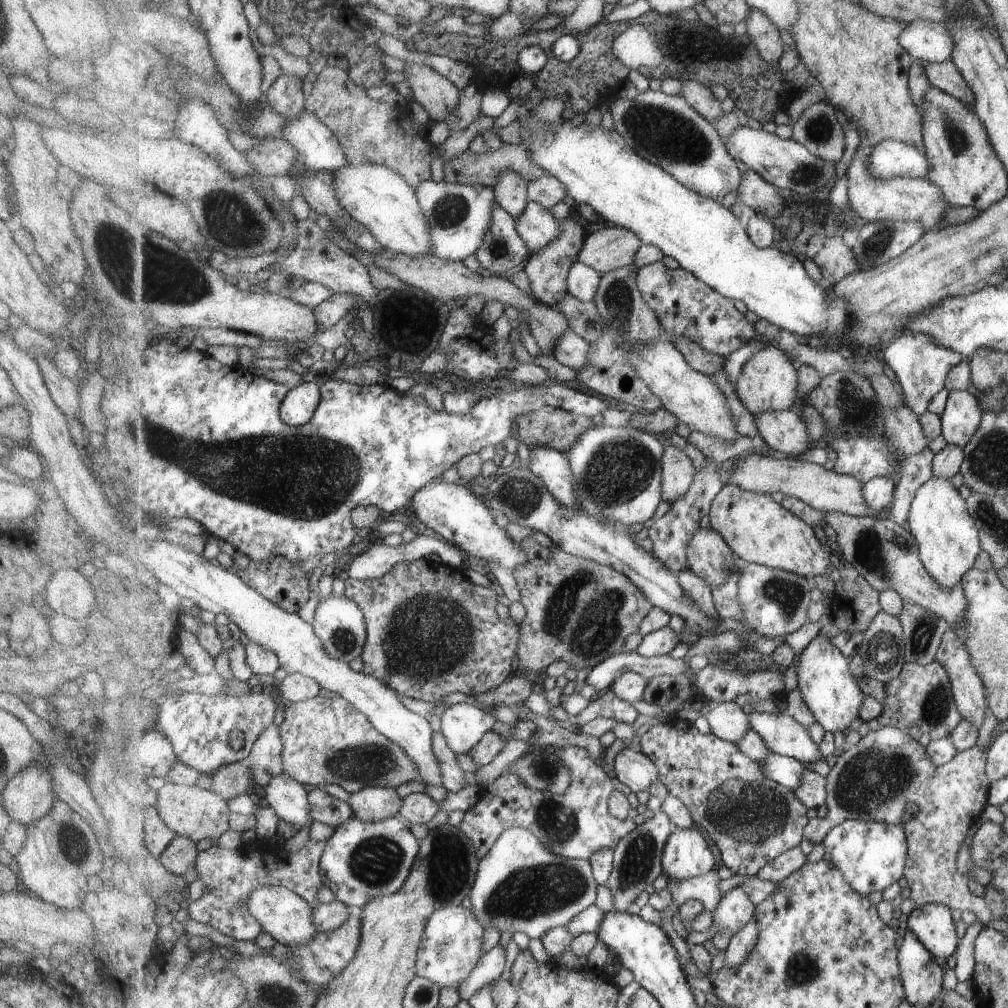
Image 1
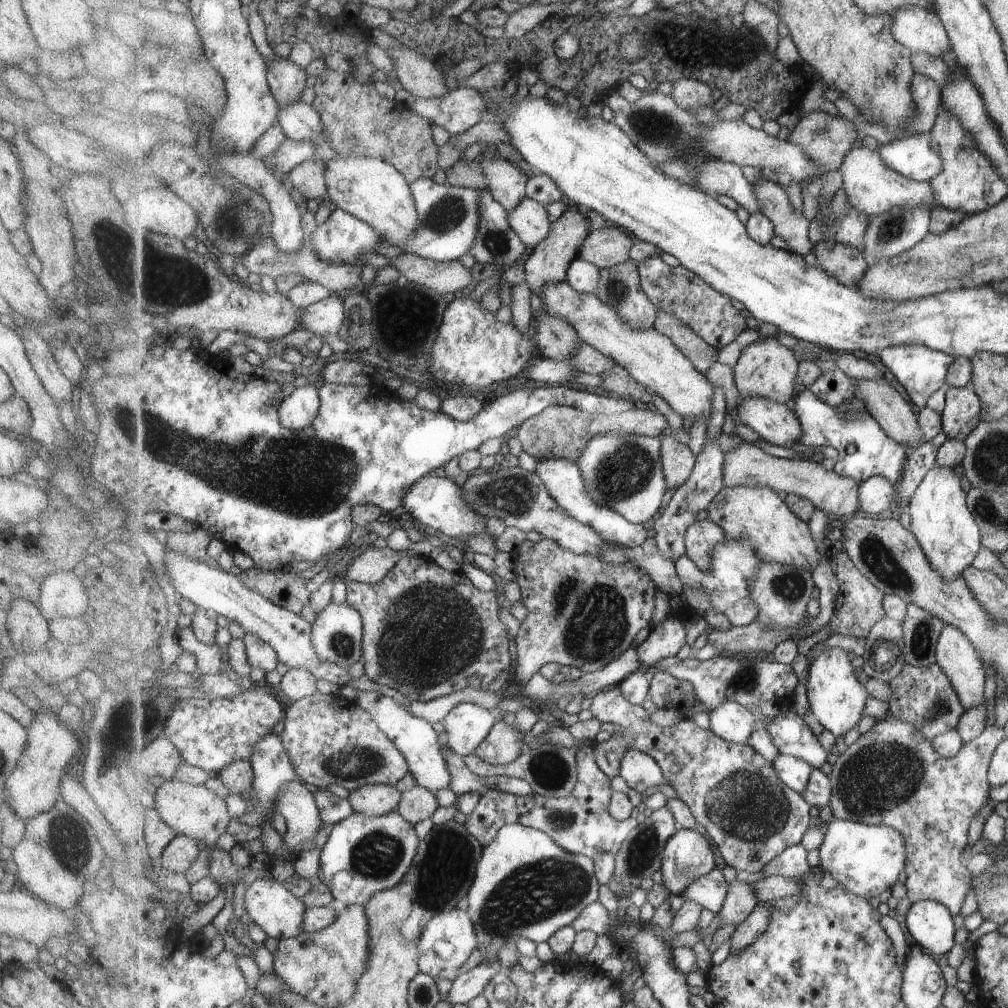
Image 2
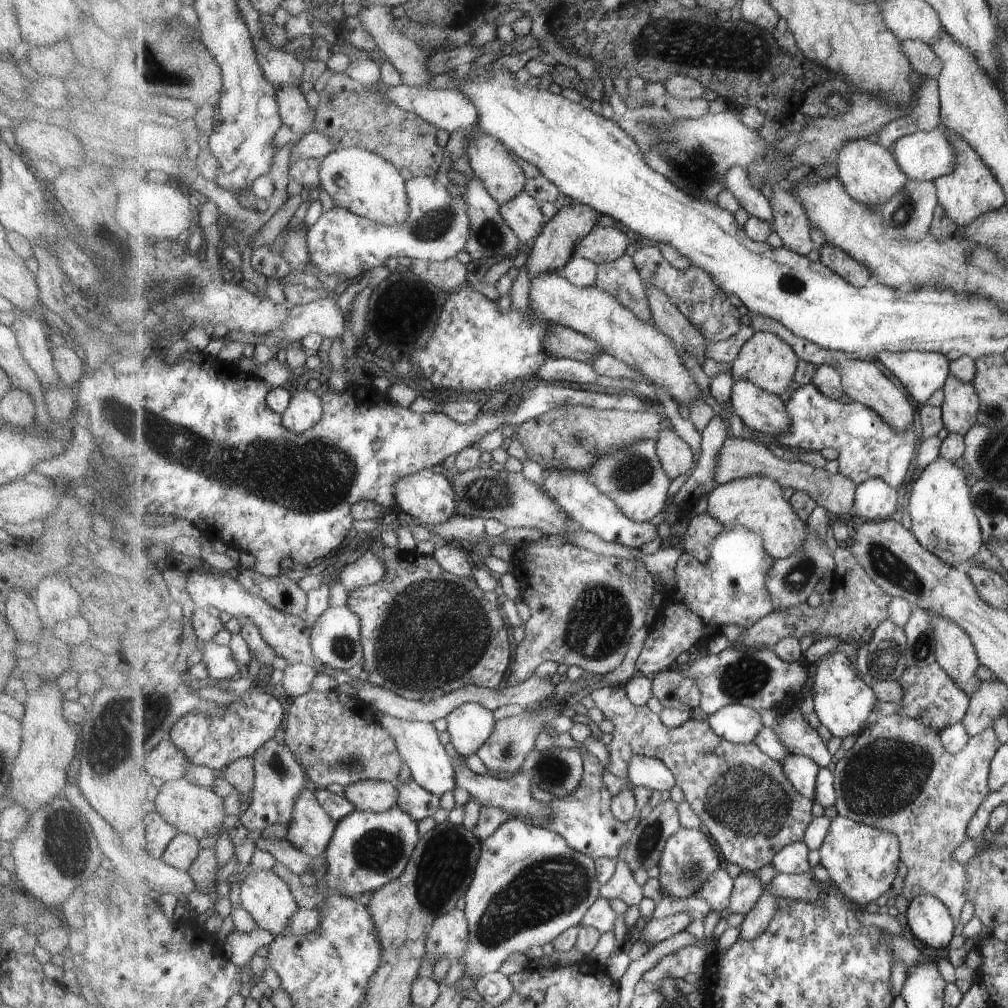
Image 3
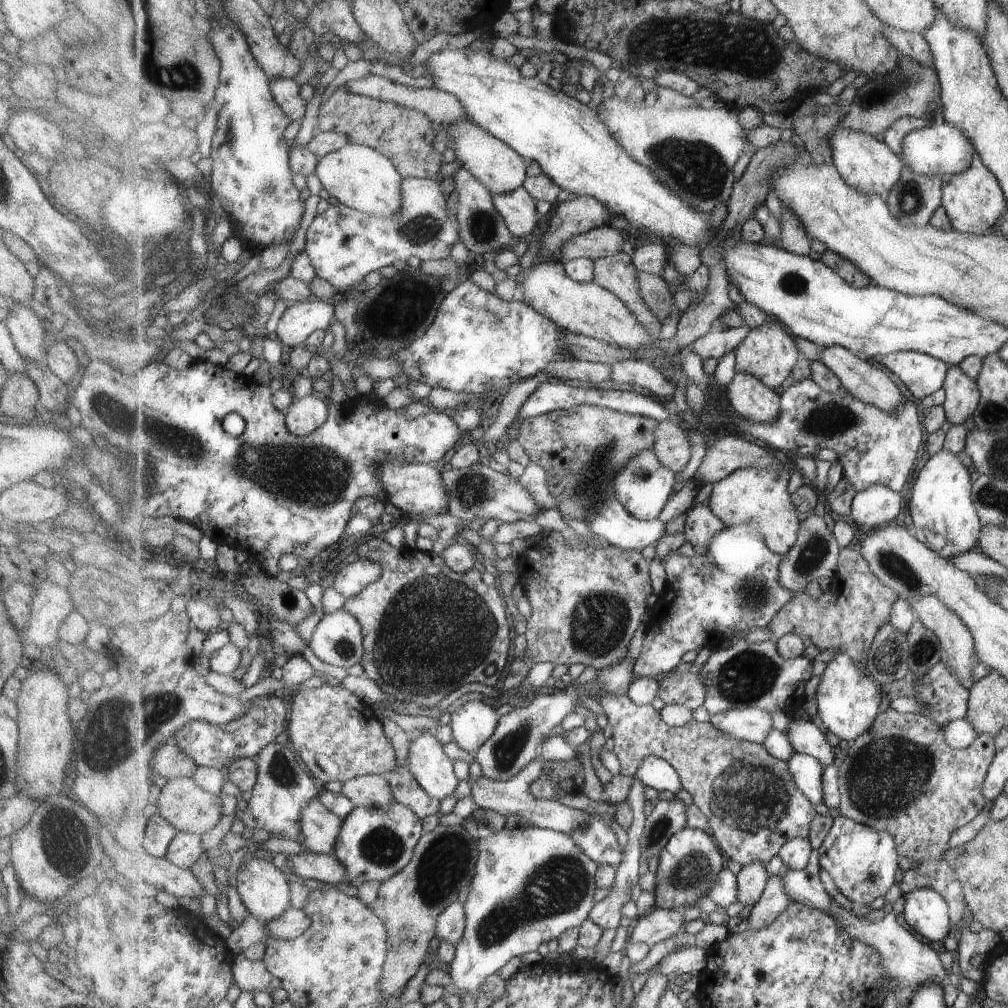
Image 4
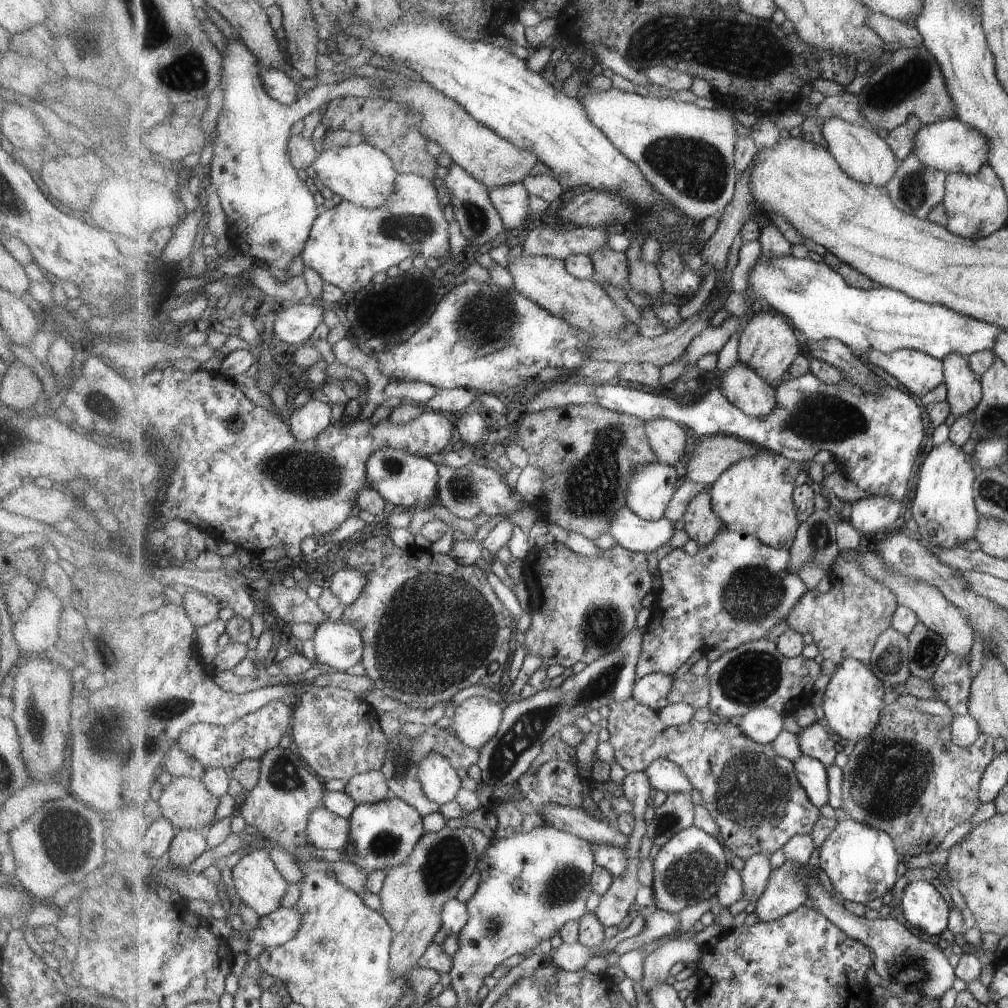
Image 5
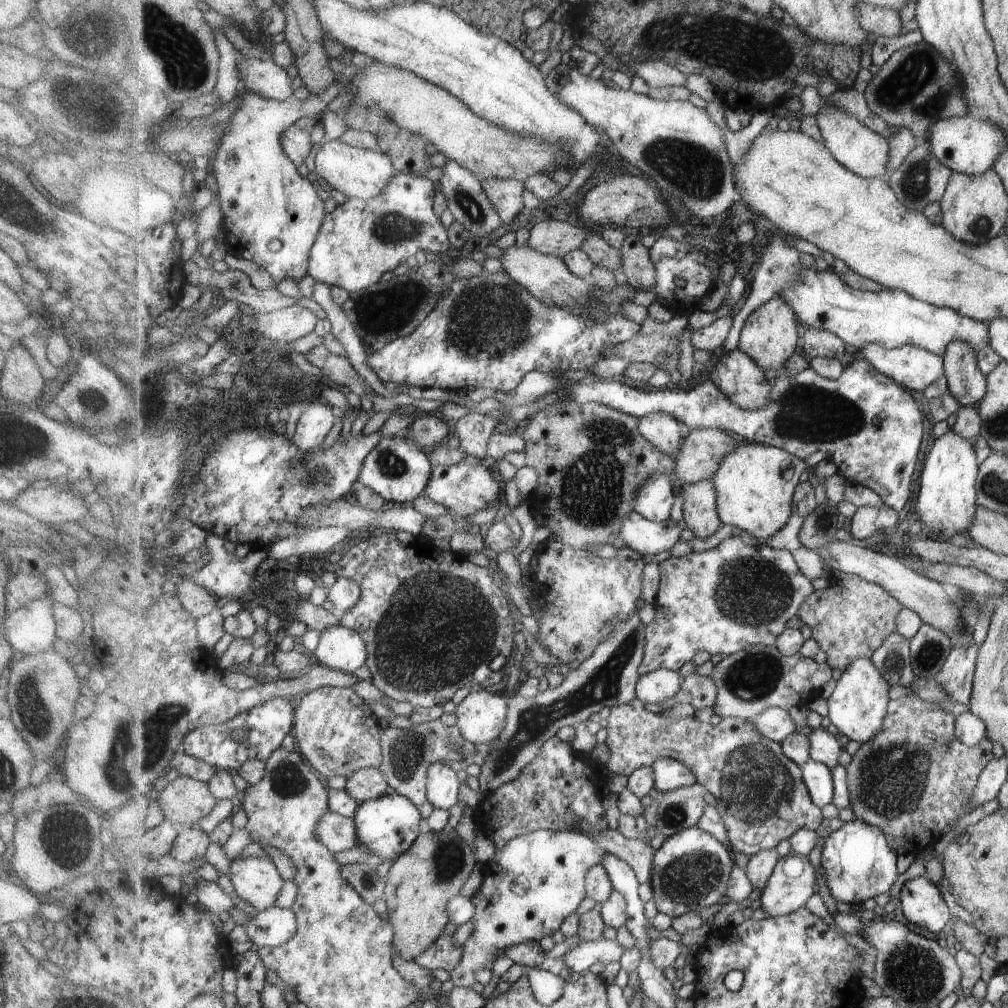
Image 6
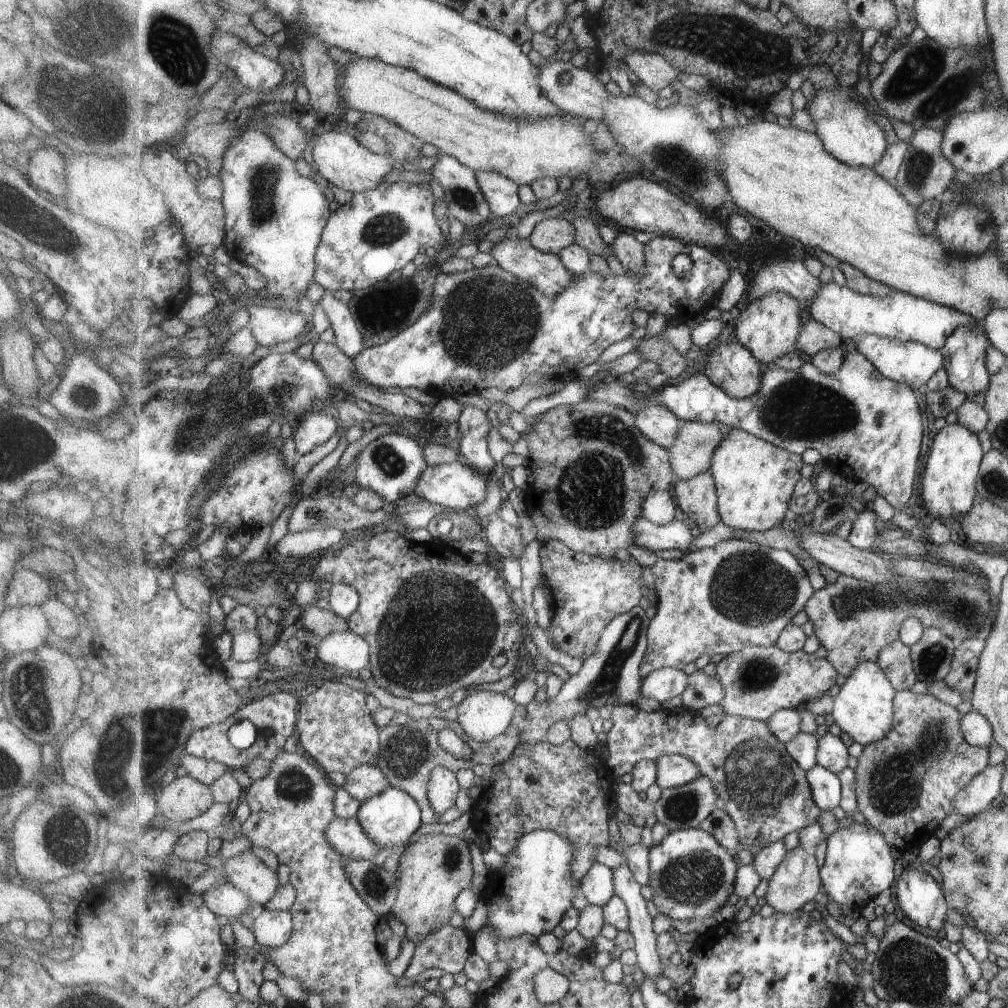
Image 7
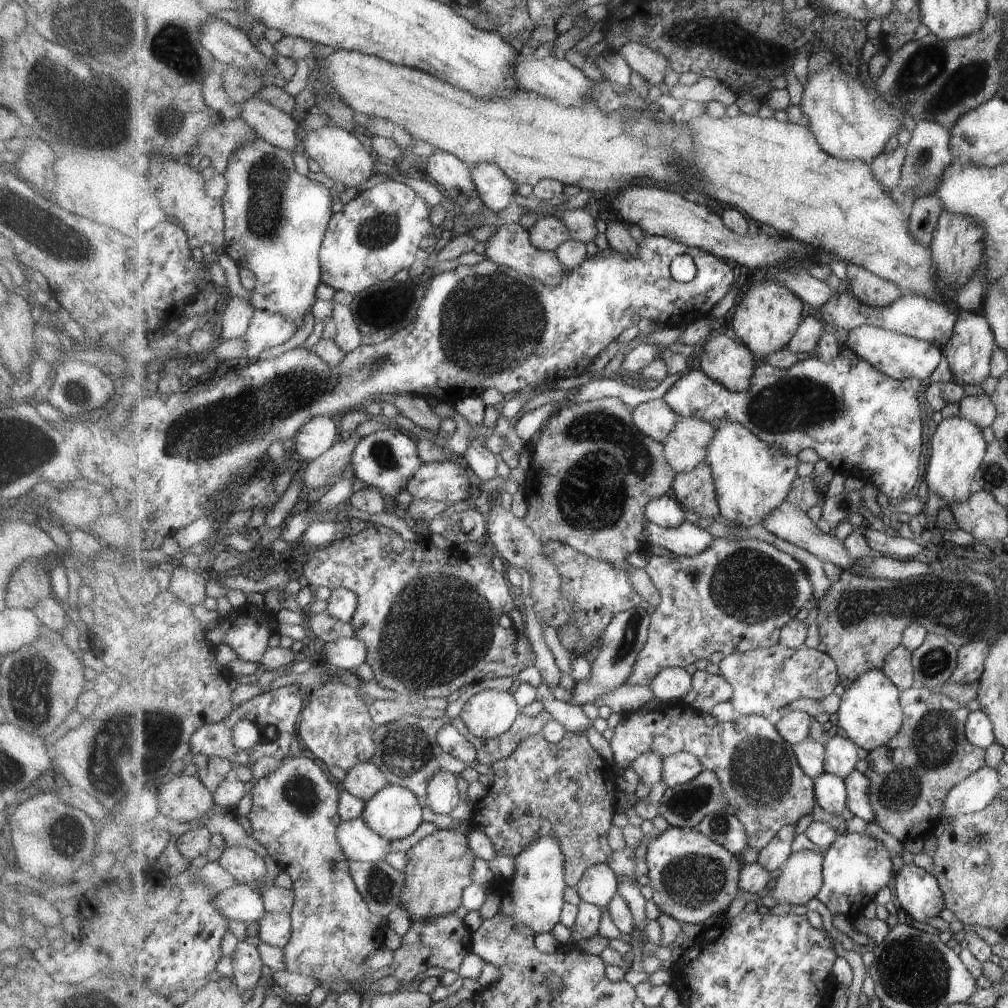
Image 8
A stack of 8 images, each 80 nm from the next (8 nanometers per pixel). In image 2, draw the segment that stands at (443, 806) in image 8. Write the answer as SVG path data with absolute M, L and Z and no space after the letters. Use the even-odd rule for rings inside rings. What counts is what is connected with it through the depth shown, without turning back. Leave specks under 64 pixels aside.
M359 689L357 691L358 694L353 698L353 701L367 712L370 712L378 727L394 741L403 756L406 756L406 759L410 762L410 773L417 780L419 786L431 789L434 793L437 790L449 788L451 780L450 768L447 764L445 752L439 746L439 733L431 726L431 722L417 716L393 698L381 694L379 691L377 692L377 690Z

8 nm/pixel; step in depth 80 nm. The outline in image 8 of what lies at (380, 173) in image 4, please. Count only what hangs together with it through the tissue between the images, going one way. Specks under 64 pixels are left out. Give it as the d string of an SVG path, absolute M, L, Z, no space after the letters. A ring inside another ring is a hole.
M323 126L313 131L307 131L304 138L302 139L301 150L305 151L308 156L310 156L314 161L316 161L320 170L329 178L331 178L335 183L341 183L345 188L357 188L361 186L363 182L367 182L373 174L375 174L375 163L378 158L375 156L374 152L369 152L365 150L363 142L359 142L359 138L343 127L331 127Z

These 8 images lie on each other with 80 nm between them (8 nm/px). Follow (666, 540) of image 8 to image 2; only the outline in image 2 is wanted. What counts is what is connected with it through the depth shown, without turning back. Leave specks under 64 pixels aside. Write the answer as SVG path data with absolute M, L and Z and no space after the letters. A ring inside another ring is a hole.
M548 456L538 460L535 472L542 476L543 482L550 490L551 496L566 509L571 516L583 521L586 525L591 525L597 529L607 540L615 541L620 545L639 547L647 540L647 530L642 525L628 521L621 513L615 512L609 507L598 505L589 494L585 479L582 477L581 469L576 462Z

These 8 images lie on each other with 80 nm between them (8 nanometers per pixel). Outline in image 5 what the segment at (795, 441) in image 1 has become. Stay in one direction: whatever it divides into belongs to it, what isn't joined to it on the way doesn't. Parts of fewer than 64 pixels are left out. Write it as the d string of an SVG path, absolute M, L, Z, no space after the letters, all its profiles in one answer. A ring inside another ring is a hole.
M739 362L727 374L720 372L720 380L723 394L748 416L770 416L777 408L776 388L749 364Z

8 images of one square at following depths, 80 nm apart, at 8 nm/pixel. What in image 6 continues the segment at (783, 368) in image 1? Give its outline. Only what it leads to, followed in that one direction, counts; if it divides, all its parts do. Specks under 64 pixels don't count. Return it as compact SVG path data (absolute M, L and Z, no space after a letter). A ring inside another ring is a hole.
M780 296L760 306L745 323L740 338L739 350L746 352L765 371L781 370L790 358L801 349L802 327L798 318Z

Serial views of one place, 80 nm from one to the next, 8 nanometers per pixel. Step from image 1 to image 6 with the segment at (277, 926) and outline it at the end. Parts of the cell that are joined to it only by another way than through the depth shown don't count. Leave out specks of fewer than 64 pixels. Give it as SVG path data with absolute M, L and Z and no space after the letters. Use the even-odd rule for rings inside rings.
M267 855L232 860L228 876L232 880L236 893L259 912L275 907L275 900L281 888L285 886L285 879Z

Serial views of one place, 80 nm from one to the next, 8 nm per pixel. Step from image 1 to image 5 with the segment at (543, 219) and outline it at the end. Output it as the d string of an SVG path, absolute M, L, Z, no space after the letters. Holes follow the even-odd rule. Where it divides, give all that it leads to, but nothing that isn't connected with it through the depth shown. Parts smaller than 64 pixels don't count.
M519 182L518 184L488 189L491 201L498 209L506 229L523 228L527 224L529 216L534 213L531 210L531 197L526 186Z

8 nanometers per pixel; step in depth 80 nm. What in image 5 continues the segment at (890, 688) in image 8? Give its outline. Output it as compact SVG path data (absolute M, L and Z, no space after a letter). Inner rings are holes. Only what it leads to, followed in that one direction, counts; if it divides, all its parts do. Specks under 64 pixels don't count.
M847 658L830 678L822 703L825 718L836 738L859 742L871 736L880 725L885 706L885 685L870 664Z

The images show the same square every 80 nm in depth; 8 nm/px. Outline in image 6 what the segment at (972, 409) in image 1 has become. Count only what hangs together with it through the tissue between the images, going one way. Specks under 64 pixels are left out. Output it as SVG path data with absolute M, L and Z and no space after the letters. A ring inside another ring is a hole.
M954 341L947 347L944 358L944 375L948 380L949 392L953 393L962 407L975 406L987 394L987 375L979 368L978 350L971 348L968 343Z

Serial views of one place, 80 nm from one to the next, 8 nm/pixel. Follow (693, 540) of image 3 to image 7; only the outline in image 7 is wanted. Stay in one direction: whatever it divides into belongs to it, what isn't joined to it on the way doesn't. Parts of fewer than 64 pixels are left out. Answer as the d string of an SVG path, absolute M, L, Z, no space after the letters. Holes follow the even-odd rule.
M710 470L689 480L677 480L673 487L678 507L688 516L689 520L695 520L697 527L702 528L703 531L711 530L722 521L718 509L718 487Z

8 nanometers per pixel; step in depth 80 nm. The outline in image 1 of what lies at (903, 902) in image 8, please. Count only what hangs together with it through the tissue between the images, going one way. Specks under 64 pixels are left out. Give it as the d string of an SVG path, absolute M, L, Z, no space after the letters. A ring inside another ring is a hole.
M939 903L917 906L909 915L908 928L937 958L951 958L958 949L960 937L951 908Z

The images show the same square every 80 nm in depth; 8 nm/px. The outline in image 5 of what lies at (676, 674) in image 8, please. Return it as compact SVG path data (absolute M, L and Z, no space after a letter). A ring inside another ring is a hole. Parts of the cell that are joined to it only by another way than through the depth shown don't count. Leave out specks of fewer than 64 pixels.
M663 672L642 677L635 684L632 698L651 709L657 709L657 702L663 698L667 699L671 694L673 682L675 682L673 674Z

